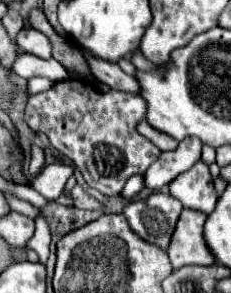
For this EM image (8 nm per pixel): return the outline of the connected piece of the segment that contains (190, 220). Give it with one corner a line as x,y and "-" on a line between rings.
193,209
181,211
171,243
167,247
173,269
181,269
187,265
213,265
215,263
201,235
205,219
207,215
201,215
201,211
193,211

